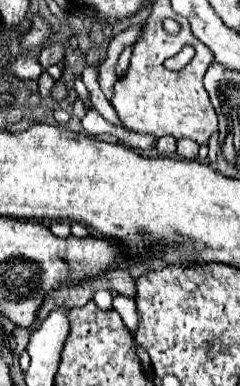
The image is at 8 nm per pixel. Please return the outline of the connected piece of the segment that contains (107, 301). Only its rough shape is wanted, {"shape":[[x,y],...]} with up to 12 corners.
{"shape":[[97,291],[93,295],[97,307],[113,309],[111,291]]}

